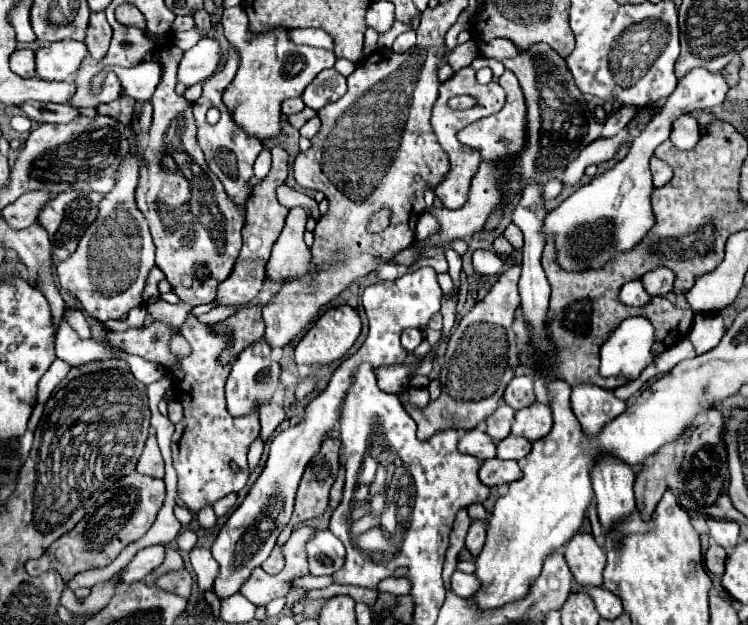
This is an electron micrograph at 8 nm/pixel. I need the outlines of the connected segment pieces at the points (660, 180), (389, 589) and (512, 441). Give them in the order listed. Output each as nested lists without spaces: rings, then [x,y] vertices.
[[[658,157],[650,159],[650,171],[652,171],[654,187],[662,187],[672,179],[672,167],[666,161],[658,159]]]
[[[390,577],[390,579],[384,579],[380,585],[378,585],[378,591],[380,593],[392,593],[392,595],[398,595],[398,597],[402,597],[402,595],[408,595],[410,593],[410,579],[394,579],[394,577]]]
[[[508,435],[506,439],[502,439],[502,441],[498,443],[498,457],[500,457],[500,459],[522,461],[530,451],[532,451],[532,443],[530,443],[528,439],[522,439],[522,437]]]

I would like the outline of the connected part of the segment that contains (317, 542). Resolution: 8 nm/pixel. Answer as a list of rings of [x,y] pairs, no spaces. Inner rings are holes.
[[[318,531],[306,549],[312,575],[334,575],[344,565],[344,545],[330,531]]]

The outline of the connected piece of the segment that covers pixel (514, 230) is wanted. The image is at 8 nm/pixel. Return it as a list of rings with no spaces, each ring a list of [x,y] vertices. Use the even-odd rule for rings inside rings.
[[[508,225],[504,231],[504,237],[514,245],[514,249],[522,249],[524,239],[522,239],[522,231],[516,225]]]

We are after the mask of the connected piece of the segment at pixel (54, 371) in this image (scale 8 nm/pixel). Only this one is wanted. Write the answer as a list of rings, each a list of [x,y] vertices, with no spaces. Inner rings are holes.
[[[56,359],[50,365],[50,369],[44,373],[44,377],[40,379],[40,385],[38,385],[38,403],[46,403],[46,399],[52,393],[52,389],[68,375],[70,369],[72,369],[72,365],[62,361],[62,359]]]

